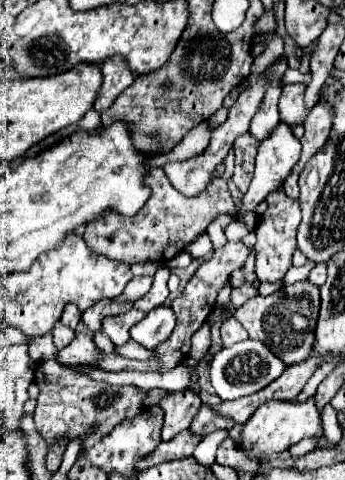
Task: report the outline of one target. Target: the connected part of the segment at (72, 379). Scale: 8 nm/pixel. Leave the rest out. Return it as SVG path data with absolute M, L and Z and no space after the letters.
M48 360L40 362L36 366L36 380L40 388L38 404L34 410L34 422L36 430L42 434L42 438L52 444L58 438L74 440L78 436L84 436L82 450L92 447L107 435L116 424L122 420L133 418L142 412L142 400L146 398L146 392L136 386L106 386L102 382L94 382L92 378L62 368L58 362Z

